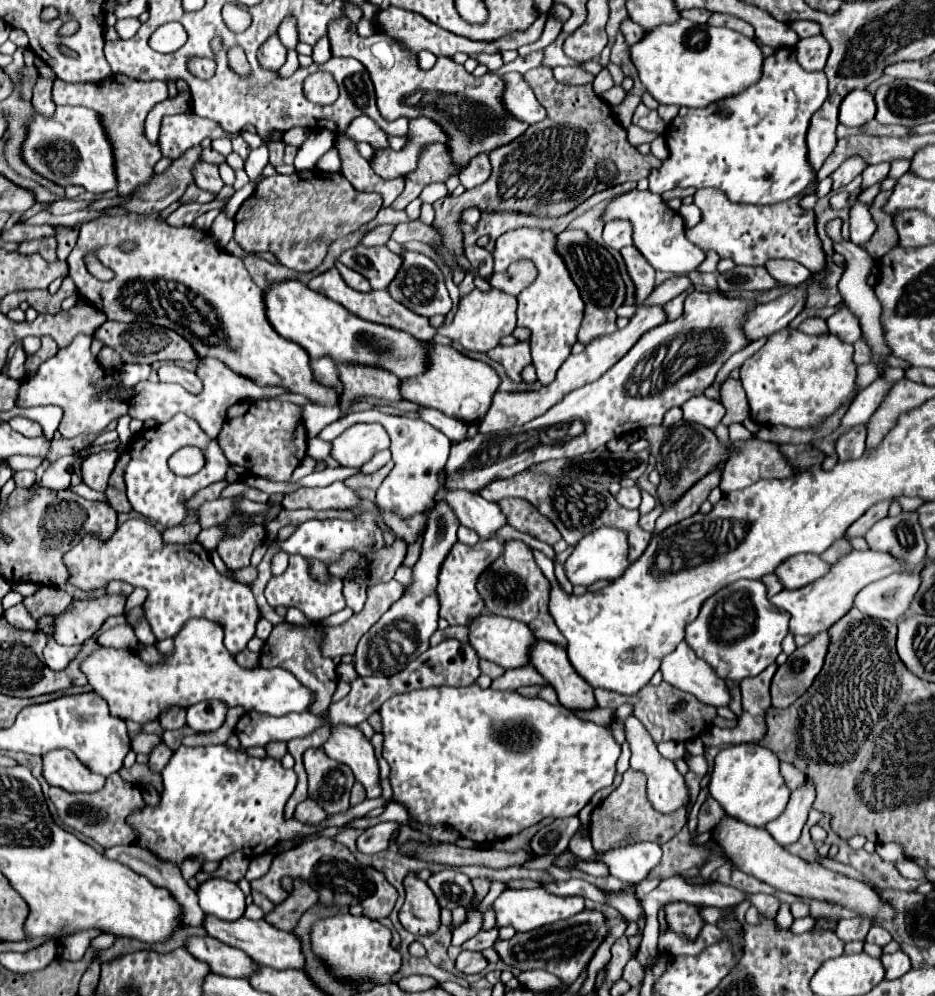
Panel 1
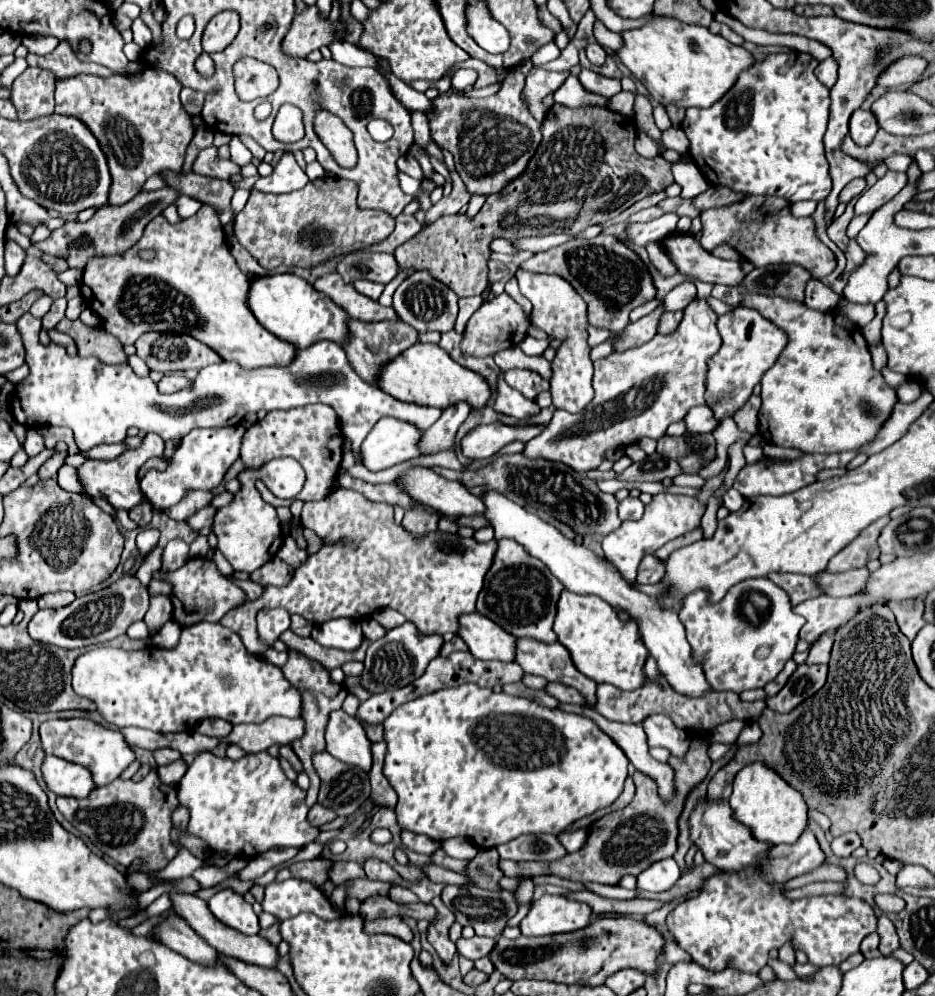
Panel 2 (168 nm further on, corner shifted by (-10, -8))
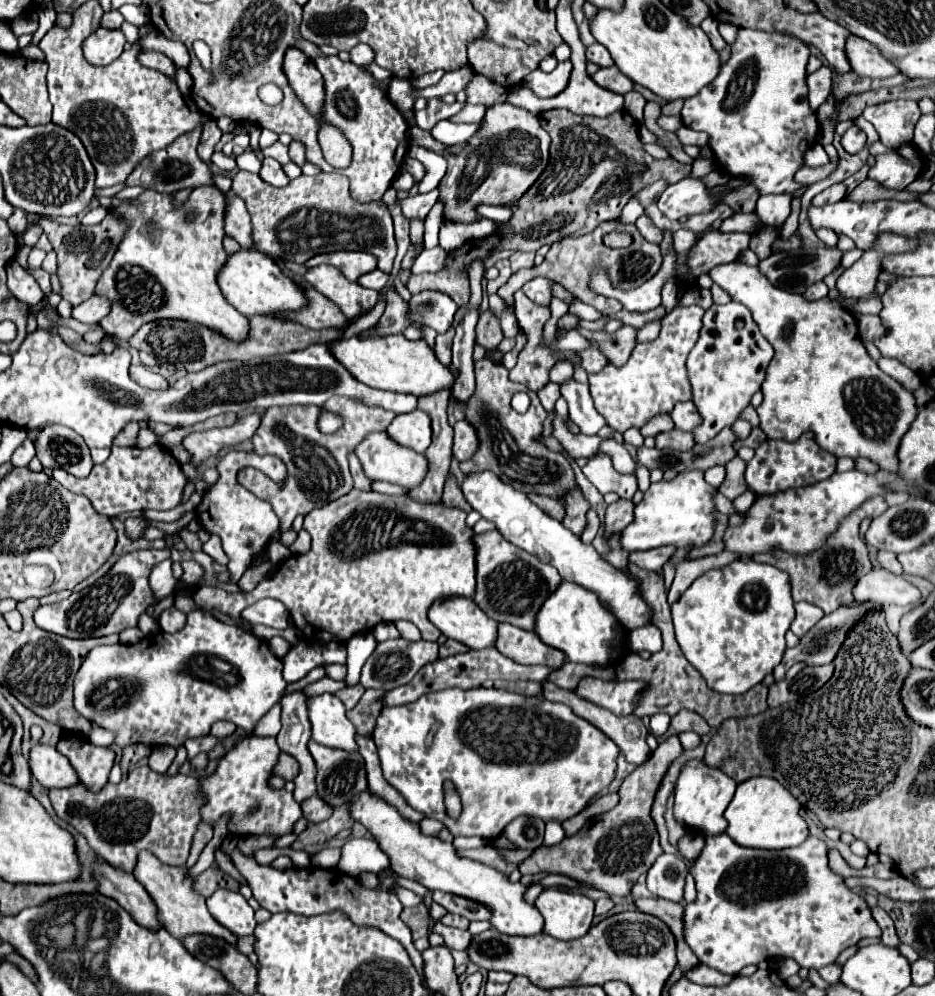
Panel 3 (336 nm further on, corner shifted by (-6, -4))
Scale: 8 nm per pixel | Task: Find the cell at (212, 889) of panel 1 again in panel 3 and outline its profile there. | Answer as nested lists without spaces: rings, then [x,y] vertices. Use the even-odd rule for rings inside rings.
[[[216,890],[208,900],[210,914],[228,928],[234,936],[248,936],[256,928],[254,910],[246,902],[246,898],[240,892],[230,890]]]

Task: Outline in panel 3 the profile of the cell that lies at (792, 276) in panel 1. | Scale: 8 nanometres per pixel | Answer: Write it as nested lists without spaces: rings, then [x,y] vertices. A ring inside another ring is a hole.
[[[816,282],[812,284],[806,292],[804,292],[804,298],[806,300],[822,300],[828,296],[828,286],[824,282]]]

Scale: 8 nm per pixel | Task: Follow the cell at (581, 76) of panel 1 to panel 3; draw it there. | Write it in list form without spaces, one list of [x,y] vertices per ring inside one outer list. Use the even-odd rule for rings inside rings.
[[[616,66],[600,68],[592,78],[594,78],[594,82],[598,86],[602,86],[602,88],[606,88],[610,92],[616,92],[616,94],[626,94],[626,92],[630,92],[634,88],[634,82],[628,76],[624,76]]]

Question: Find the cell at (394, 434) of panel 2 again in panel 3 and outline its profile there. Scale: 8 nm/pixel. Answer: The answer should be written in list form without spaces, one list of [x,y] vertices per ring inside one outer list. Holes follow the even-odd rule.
[[[414,410],[408,414],[398,414],[394,424],[388,426],[388,434],[402,446],[408,446],[416,452],[424,452],[432,442],[430,416],[422,410]]]

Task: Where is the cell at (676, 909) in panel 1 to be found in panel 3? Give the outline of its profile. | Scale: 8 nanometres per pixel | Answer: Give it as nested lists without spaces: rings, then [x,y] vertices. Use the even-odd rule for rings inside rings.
[[[726,832],[706,836],[700,856],[690,872],[696,882],[696,900],[684,910],[684,936],[698,960],[714,970],[736,976],[744,966],[784,956],[796,960],[802,968],[824,968],[832,964],[842,950],[862,938],[878,938],[882,932],[874,922],[866,900],[846,888],[844,878],[830,870],[828,848],[824,840],[810,836],[796,848],[752,850],[730,840]]]

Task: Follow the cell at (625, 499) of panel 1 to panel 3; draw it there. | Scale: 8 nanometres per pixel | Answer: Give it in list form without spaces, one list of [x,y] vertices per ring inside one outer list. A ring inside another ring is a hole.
[[[620,498],[618,502],[610,504],[602,522],[602,538],[610,540],[614,534],[620,534],[622,528],[626,528],[626,524],[630,524],[630,520],[634,518],[634,502],[632,500],[624,500]]]

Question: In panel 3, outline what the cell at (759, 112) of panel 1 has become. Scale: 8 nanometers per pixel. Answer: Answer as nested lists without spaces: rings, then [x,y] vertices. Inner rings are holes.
[[[740,28],[738,30],[738,38],[736,42],[730,46],[730,60],[726,64],[722,64],[718,76],[698,92],[698,96],[692,96],[684,102],[684,108],[682,108],[682,122],[684,126],[692,128],[692,130],[702,130],[702,132],[708,132],[710,134],[710,148],[714,152],[714,158],[718,160],[718,166],[722,170],[726,170],[730,176],[738,178],[738,176],[750,176],[754,180],[754,186],[760,190],[760,196],[764,194],[792,194],[800,188],[798,182],[794,182],[794,172],[802,166],[802,158],[804,158],[804,152],[808,150],[808,146],[812,142],[816,142],[818,138],[818,130],[820,130],[820,124],[812,112],[812,108],[808,106],[808,86],[806,86],[806,64],[808,64],[808,58],[810,58],[810,46],[794,36],[786,36],[782,32],[762,32],[762,30],[752,30],[752,28]]]

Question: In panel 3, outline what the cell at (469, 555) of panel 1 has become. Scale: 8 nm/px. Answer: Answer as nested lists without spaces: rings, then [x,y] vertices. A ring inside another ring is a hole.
[[[352,488],[346,496],[326,504],[324,508],[312,510],[304,518],[304,530],[312,536],[310,552],[302,556],[290,556],[282,560],[272,576],[264,578],[252,592],[230,594],[220,588],[198,588],[194,594],[196,604],[204,610],[220,610],[232,616],[239,628],[252,633],[250,624],[241,617],[246,606],[262,598],[278,598],[292,616],[294,628],[304,634],[308,642],[348,642],[360,632],[368,632],[382,622],[410,620],[418,626],[424,640],[438,640],[440,630],[428,620],[428,608],[434,600],[444,596],[474,596],[476,586],[476,562],[474,562],[474,544],[472,528],[466,526],[466,512],[454,506],[438,504],[418,504],[410,500],[408,494],[388,496],[380,492],[362,492]],[[350,550],[366,550],[366,556],[354,558]]]

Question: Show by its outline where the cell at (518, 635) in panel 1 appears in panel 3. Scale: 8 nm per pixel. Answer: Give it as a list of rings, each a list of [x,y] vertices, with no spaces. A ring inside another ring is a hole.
[[[448,596],[430,606],[428,620],[440,628],[446,638],[454,638],[472,650],[490,648],[496,640],[496,620],[490,620],[472,598]]]

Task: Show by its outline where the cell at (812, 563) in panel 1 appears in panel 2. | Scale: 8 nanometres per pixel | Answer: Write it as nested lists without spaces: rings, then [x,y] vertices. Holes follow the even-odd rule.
[[[854,568],[850,572],[838,572],[838,574],[828,574],[828,572],[818,572],[818,584],[822,584],[822,592],[828,596],[852,596],[862,592],[866,580],[868,580],[868,570],[866,568]]]

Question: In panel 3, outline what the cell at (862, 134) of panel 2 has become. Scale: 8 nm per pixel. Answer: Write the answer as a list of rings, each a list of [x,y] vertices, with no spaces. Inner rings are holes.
[[[856,126],[848,128],[846,134],[842,136],[842,148],[848,154],[858,154],[864,148],[864,144],[866,144],[866,134],[860,128],[856,128]]]

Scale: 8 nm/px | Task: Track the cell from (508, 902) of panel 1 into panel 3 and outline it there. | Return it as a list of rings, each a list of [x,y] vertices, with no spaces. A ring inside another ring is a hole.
[[[544,888],[534,904],[544,916],[544,934],[550,934],[558,940],[580,938],[592,926],[594,900],[584,894],[564,892],[560,888]]]

